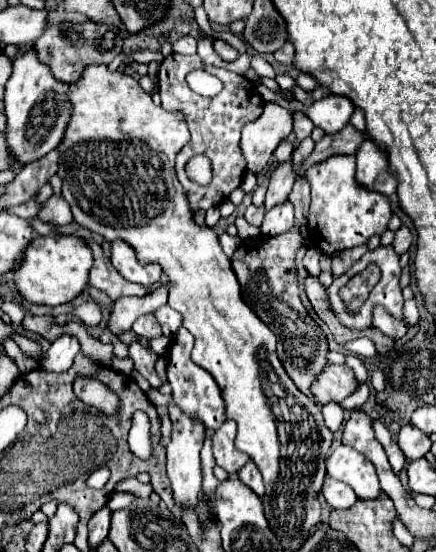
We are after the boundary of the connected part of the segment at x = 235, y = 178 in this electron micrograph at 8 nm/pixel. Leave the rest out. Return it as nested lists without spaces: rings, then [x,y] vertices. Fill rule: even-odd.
[[[171,53],[169,57],[163,59],[159,73],[157,73],[157,79],[159,79],[161,105],[169,111],[173,111],[173,109],[185,111],[185,117],[189,123],[191,141],[177,153],[177,177],[179,177],[179,181],[189,197],[191,211],[197,211],[197,209],[207,211],[215,205],[221,205],[231,195],[231,191],[235,191],[243,181],[245,161],[241,159],[241,149],[239,149],[241,127],[245,127],[247,123],[257,121],[261,117],[261,111],[265,105],[261,95],[255,91],[253,83],[247,77],[241,77],[241,75],[231,73],[227,69],[217,69],[213,65],[203,65],[203,61],[197,53],[195,55]],[[193,69],[205,69],[207,73],[219,77],[223,83],[223,91],[215,97],[203,97],[203,95],[193,93],[185,81],[187,73]],[[195,153],[205,153],[213,163],[213,181],[207,187],[191,183],[189,177],[185,175],[185,163]]]

